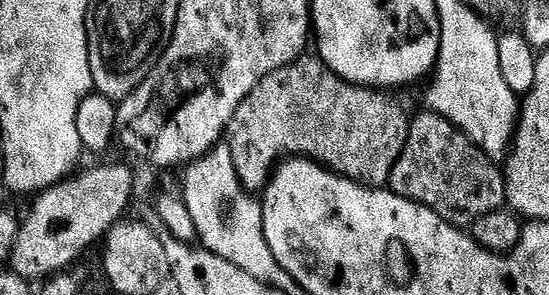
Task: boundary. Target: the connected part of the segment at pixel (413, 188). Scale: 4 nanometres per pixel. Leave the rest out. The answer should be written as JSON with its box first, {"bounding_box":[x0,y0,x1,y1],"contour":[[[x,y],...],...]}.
{"bounding_box":[388,108,506,228],"contour":[[[428,108],[422,111],[422,114],[412,115],[407,144],[391,172],[388,189],[407,200],[431,208],[431,212],[435,212],[452,226],[462,228],[472,227],[473,222],[479,220],[479,216],[487,216],[487,212],[502,209],[506,205],[505,176],[502,167],[492,162],[462,130],[455,128],[451,120]]]}

